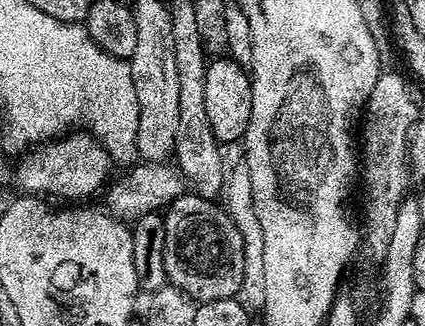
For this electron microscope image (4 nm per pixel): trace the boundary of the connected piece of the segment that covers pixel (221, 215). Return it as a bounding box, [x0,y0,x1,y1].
[162,191,244,303]

